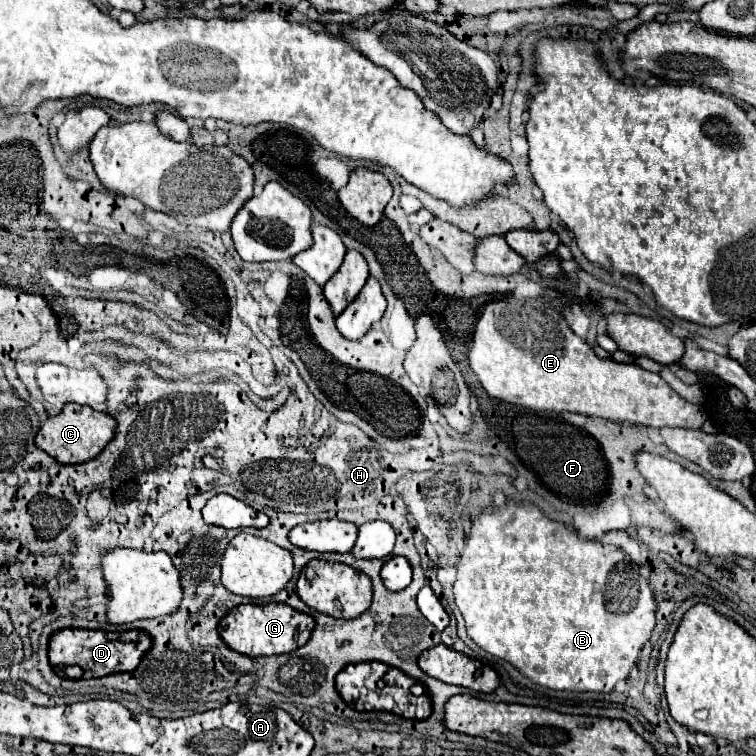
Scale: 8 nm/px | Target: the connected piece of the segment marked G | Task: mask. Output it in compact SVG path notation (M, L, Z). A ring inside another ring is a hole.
M244 604L234 608L222 622L220 622L220 636L228 648L246 654L246 656L272 656L294 652L296 648L304 646L310 640L314 618L304 612L296 612L288 604Z

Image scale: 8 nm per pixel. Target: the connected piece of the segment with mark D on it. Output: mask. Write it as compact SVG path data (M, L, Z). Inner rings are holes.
M66 628L56 632L50 638L50 666L56 670L62 670L68 664L78 664L84 668L84 678L100 678L108 674L116 674L116 670L134 672L138 668L140 660L148 650L152 648L152 638L148 632L130 630L130 632L102 632L102 630L80 630L80 628Z

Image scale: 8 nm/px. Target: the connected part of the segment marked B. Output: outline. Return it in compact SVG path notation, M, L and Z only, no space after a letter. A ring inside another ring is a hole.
M506 500L504 508L480 514L472 520L454 582L456 606L466 620L468 636L486 652L514 664L522 674L546 688L610 692L636 664L640 648L656 626L658 606L650 582L638 572L638 564L618 548L614 554L610 556L598 540L580 538L578 532L550 520L532 502L524 502L522 508L514 500Z

